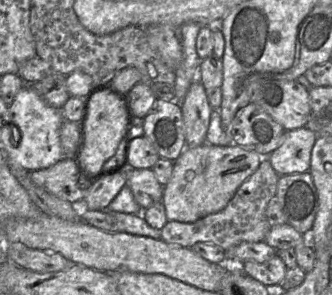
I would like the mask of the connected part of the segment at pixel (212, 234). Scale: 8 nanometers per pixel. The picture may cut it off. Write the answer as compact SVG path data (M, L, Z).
M263 157L258 169L243 182L223 210L190 223L167 221L161 229L159 239L185 248L191 248L200 242L210 243L223 250L228 250L242 242L263 242L272 227L266 219L265 211L268 203L276 195L279 177L268 157Z

